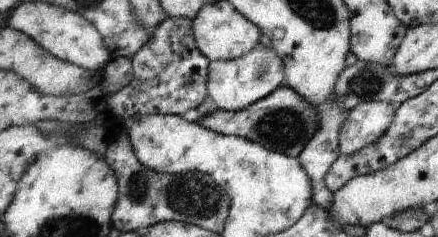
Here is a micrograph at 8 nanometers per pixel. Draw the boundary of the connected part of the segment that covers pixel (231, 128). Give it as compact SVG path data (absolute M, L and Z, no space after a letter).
M287 85L248 105L245 109L232 112L217 108L196 121L205 129L226 136L237 136L267 149L275 150L292 158L297 158L314 133L319 131L318 115L314 107L307 103L294 89Z

